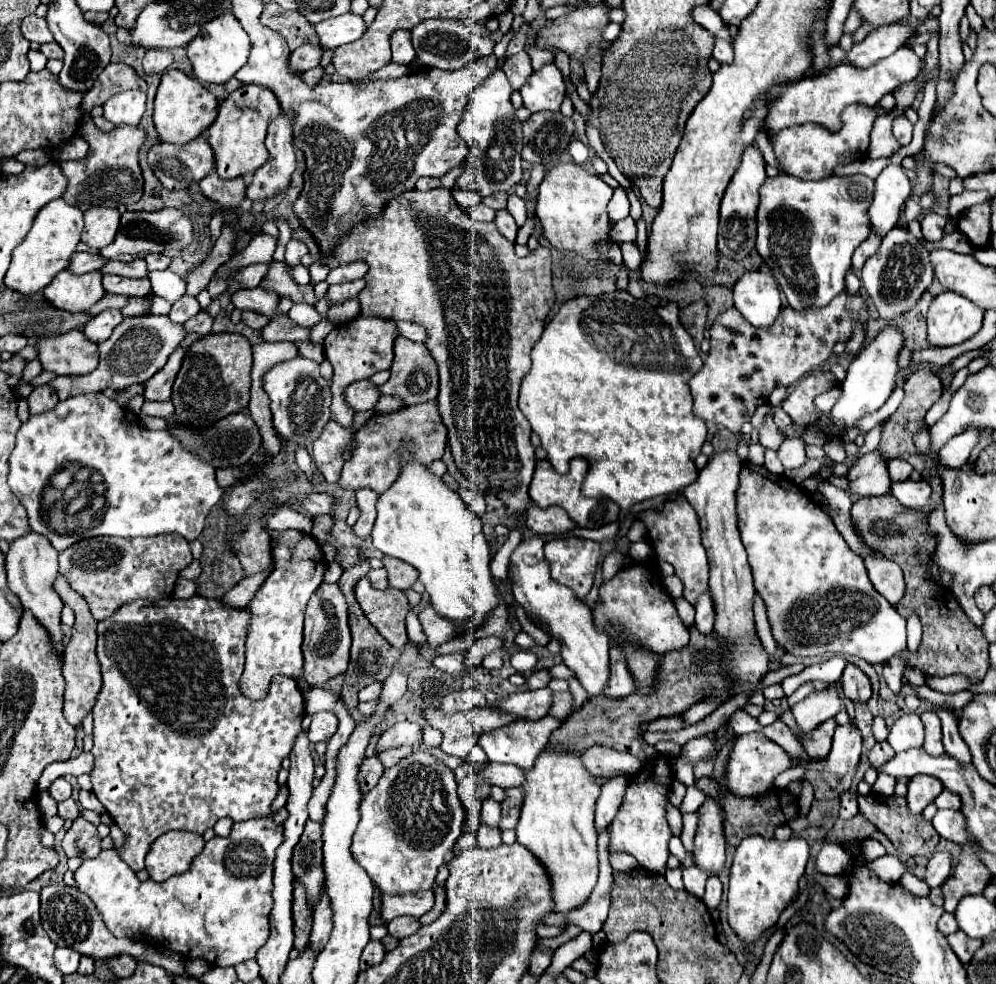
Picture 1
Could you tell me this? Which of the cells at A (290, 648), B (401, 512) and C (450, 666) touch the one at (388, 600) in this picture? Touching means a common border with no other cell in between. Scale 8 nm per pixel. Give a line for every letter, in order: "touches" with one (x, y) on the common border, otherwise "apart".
A: apart
B: apart
C: apart

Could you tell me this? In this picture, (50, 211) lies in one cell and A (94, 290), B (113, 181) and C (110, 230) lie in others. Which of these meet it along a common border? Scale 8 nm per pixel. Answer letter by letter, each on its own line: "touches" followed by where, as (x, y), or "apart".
A: touches (53, 279)
B: touches (71, 204)
C: touches (83, 225)

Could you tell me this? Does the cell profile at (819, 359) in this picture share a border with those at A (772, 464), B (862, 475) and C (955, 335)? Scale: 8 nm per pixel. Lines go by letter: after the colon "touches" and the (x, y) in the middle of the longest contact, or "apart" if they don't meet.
A: apart
B: apart
C: apart

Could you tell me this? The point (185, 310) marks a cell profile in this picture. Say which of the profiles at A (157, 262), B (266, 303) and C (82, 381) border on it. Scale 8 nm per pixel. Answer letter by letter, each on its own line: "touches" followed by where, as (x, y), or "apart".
A: apart
B: apart
C: touches (173, 321)

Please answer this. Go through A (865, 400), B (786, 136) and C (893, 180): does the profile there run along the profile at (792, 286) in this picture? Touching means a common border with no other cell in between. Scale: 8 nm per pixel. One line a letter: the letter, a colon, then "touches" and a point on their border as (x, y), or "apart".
A: apart
B: touches (806, 178)
C: touches (869, 215)

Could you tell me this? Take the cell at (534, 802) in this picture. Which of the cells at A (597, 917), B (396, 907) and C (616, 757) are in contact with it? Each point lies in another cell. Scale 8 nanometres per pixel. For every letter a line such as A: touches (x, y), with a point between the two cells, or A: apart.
A: touches (595, 883)
B: apart
C: touches (584, 766)

